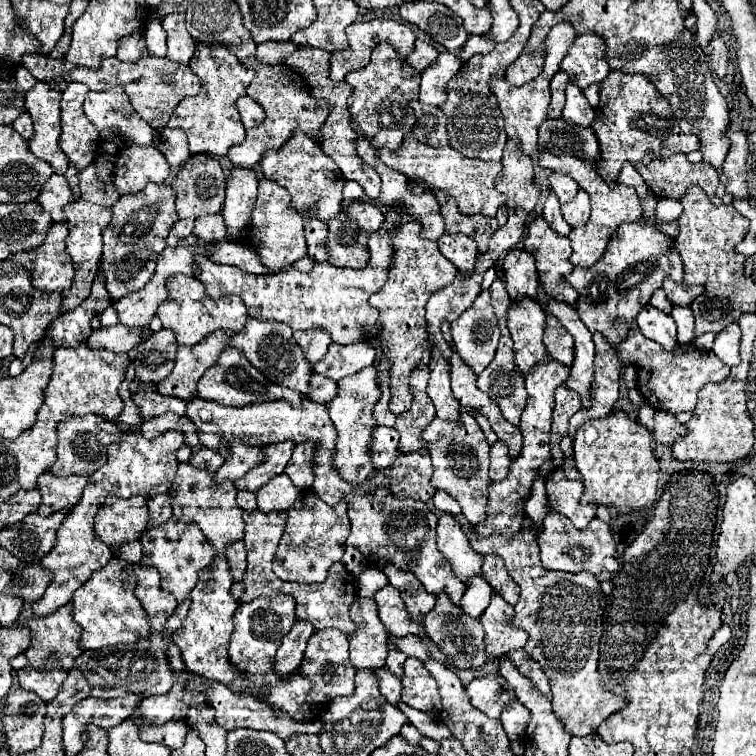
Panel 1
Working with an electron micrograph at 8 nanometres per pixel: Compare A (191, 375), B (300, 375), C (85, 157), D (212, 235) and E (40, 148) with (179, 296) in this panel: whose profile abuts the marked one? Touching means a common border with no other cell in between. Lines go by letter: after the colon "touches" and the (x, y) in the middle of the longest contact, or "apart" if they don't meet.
A: touches (207, 335)
B: touches (243, 326)
C: apart
D: apart
E: apart

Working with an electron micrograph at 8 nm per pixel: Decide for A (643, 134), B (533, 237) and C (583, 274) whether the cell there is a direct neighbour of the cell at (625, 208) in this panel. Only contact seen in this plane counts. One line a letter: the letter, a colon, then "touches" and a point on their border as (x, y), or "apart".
A: touches (601, 175)
B: touches (571, 252)
C: touches (606, 247)

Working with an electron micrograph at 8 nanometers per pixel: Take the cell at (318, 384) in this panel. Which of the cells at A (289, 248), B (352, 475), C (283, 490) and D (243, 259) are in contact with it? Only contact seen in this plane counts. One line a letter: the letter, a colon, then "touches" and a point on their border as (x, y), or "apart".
A: apart
B: touches (336, 393)
C: apart
D: apart

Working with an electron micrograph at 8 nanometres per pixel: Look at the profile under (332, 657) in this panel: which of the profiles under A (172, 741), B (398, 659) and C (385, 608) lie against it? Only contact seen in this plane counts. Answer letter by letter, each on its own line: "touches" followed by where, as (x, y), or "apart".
A: apart
B: apart
C: apart

